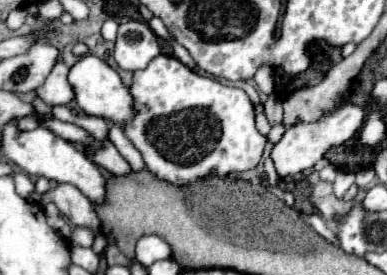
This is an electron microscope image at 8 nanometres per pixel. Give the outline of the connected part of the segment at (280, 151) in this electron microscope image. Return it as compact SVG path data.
M345 105L339 111L335 111L335 115L323 117L317 123L303 123L303 125L291 125L285 127L285 135L281 137L279 143L275 143L271 147L269 157L273 159L273 165L277 169L277 175L283 179L287 175L297 175L307 167L313 167L331 147L335 145L343 145L345 141L349 141L351 137L355 137L355 133L361 129L365 119L365 107L363 105Z

